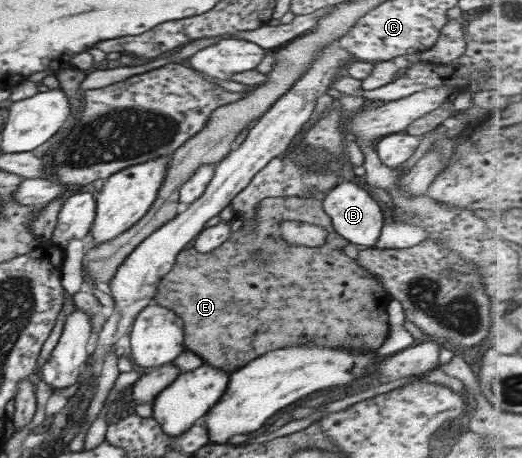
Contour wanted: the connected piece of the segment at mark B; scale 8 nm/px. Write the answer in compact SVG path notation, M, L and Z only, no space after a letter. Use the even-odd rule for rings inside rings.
M342 181L324 193L321 199L323 211L330 217L333 229L338 236L345 238L349 243L362 244L372 247L378 240L382 225L382 212L378 204L368 195L366 190L355 183Z

